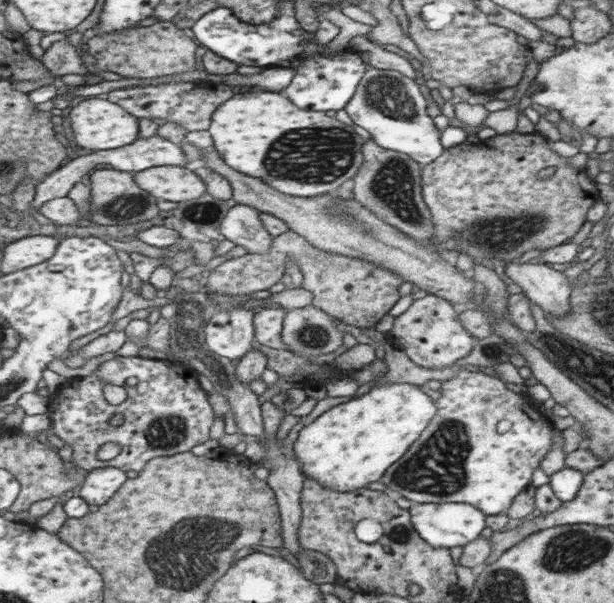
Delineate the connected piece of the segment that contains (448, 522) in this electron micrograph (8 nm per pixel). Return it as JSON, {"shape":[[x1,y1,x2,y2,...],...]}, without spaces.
{"shape":[[413,503,407,510,411,514,411,521,416,532,434,549,440,549,440,547,448,549,470,544,472,539,476,539,478,533,484,529,485,515,482,515,475,506,466,503]]}

